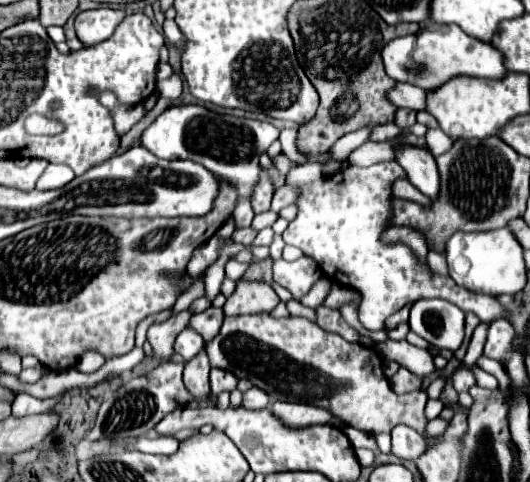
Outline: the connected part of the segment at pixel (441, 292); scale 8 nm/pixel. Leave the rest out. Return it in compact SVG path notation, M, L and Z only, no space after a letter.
M396 159L372 167L350 165L330 177L308 169L310 165L294 165L286 177L286 183L296 187L300 195L296 199L298 215L286 227L284 243L298 247L304 255L312 257L330 281L348 283L362 295L358 317L366 329L382 329L386 317L422 297L446 299L466 313L472 311L484 323L490 323L496 317L507 317L494 297L468 293L468 289L460 289L450 277L432 273L428 263L418 259L406 243L382 241L382 233L392 227L392 183L396 179L406 179L406 173Z

